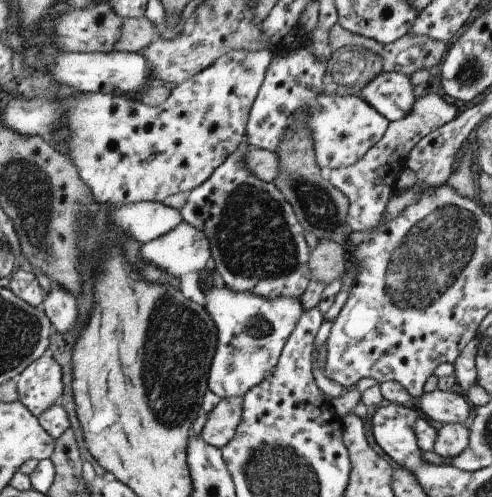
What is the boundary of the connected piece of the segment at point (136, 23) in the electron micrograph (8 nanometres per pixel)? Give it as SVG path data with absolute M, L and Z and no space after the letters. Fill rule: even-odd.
M145 16L125 18L120 30L120 42L116 42L114 51L144 54L144 50L158 38L154 24Z

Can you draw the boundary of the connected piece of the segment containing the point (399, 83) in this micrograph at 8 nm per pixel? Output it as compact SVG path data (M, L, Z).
M386 71L370 80L360 90L360 97L389 122L404 118L417 99L409 77L402 73Z

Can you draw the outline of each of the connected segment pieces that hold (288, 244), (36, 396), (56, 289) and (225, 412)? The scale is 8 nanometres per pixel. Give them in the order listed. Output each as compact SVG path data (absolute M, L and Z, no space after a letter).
M243 142L232 156L228 156L216 168L206 182L189 191L188 200L179 212L184 222L188 222L194 228L200 228L206 234L214 260L215 274L229 290L266 296L268 300L278 296L300 298L313 278L309 267L311 250L308 249L304 238L304 228L298 222L291 204L282 191L274 186L274 183L260 180L243 165L241 156L248 146L247 142Z
M44 353L16 377L18 401L34 416L44 414L50 406L58 404L64 392L63 370L60 363L49 353Z
M53 286L50 292L46 293L43 302L44 311L54 330L68 332L68 328L72 328L78 320L76 297L62 286Z
M240 396L223 398L208 413L208 420L201 430L204 442L224 448L234 438L236 429L242 420L243 398Z

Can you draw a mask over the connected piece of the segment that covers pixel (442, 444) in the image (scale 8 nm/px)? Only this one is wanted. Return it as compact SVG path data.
M468 423L443 425L437 431L434 452L440 458L457 457L469 443Z

